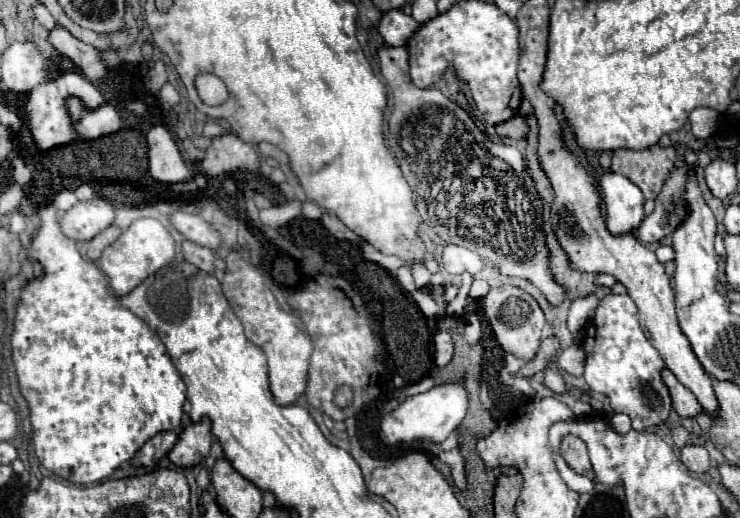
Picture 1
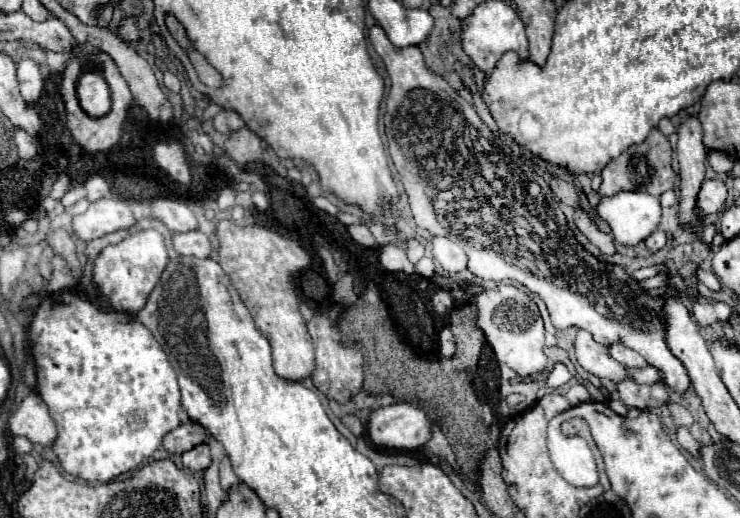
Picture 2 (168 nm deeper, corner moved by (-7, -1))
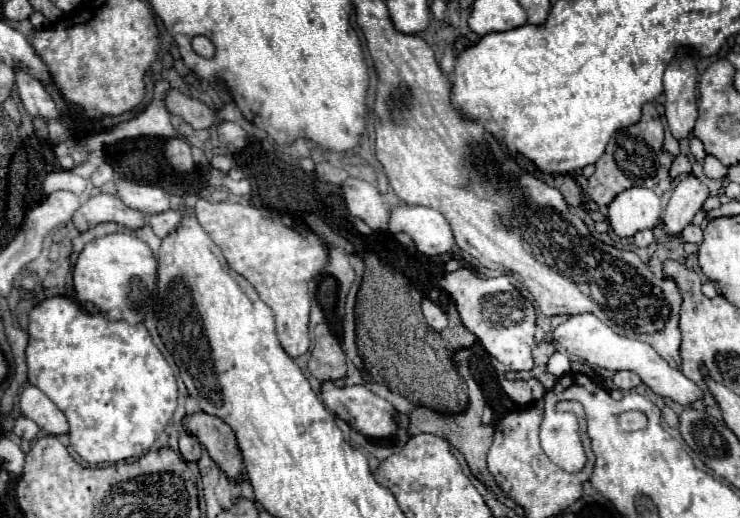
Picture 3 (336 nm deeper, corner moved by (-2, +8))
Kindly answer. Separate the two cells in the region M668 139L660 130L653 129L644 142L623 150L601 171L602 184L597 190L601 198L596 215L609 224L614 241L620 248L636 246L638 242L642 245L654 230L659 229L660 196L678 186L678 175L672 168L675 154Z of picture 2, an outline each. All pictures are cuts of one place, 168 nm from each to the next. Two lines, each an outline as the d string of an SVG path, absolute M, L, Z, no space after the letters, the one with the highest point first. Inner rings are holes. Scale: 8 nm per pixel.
M653 129L644 142L623 150L622 154L610 161L601 171L602 184L597 190L599 196L609 197L620 191L638 190L660 199L663 192L675 190L678 186L678 175L672 168L675 154L668 139L660 130Z
M638 190L620 191L609 197L601 197L596 215L609 224L618 247L636 246L638 242L640 242L640 245L644 244L646 238L654 230L659 229L661 205L659 199L648 193L638 192Z

